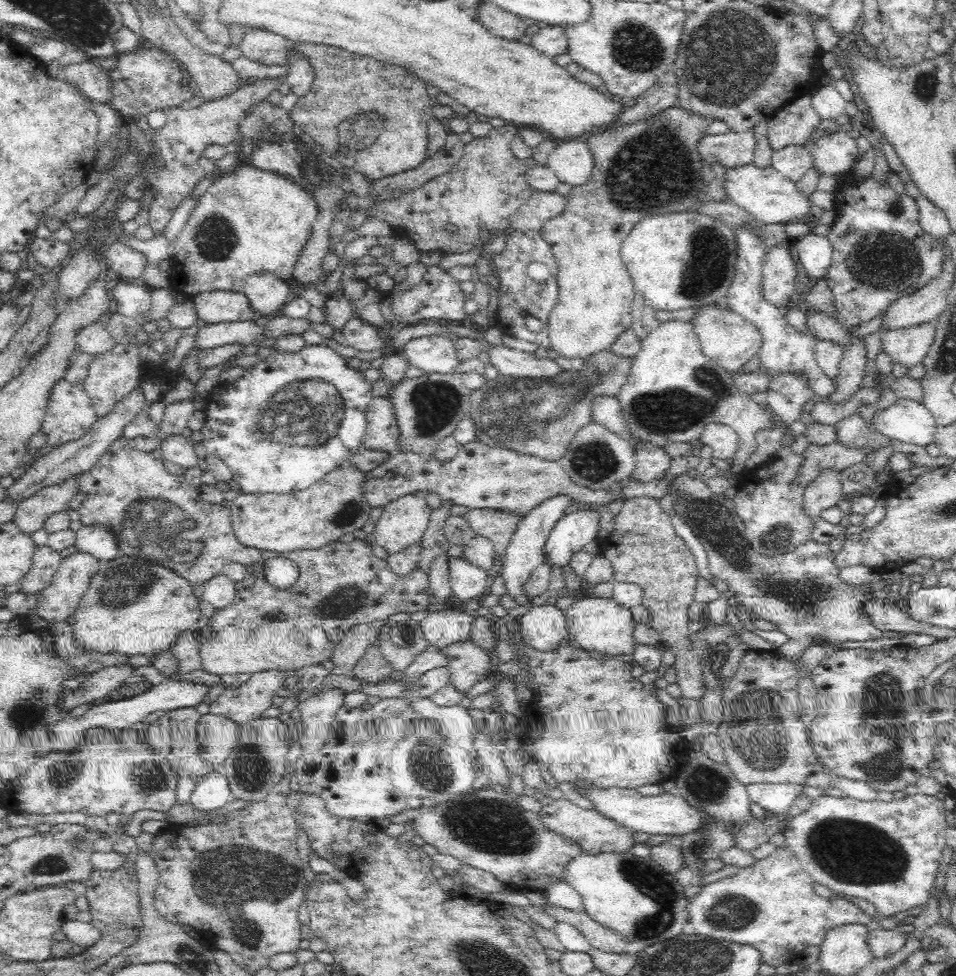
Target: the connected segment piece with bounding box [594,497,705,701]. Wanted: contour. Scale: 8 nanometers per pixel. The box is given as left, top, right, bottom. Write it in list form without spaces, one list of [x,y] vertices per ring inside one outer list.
[[[649,497],[626,499],[619,515],[615,516],[615,527],[605,541],[599,540],[594,550],[607,558],[612,567],[613,583],[634,583],[642,587],[643,602],[651,616],[650,627],[666,642],[666,648],[674,655],[673,668],[676,671],[677,684],[682,691],[682,697],[699,700],[705,693],[704,680],[701,674],[700,656],[694,649],[689,628],[688,609],[695,601],[694,592],[698,570],[694,557],[686,543],[672,528],[669,515],[664,513],[658,501]]]

